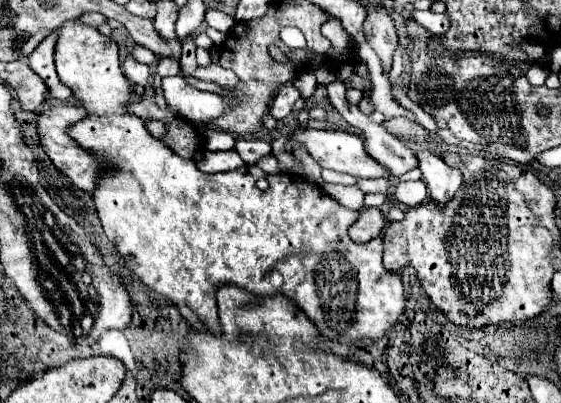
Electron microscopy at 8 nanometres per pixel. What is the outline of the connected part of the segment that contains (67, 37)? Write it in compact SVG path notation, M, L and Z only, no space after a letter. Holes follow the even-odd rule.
M79 19L67 21L57 33L57 75L73 89L75 97L89 113L87 119L69 127L67 133L85 149L107 155L115 161L93 191L93 201L103 231L123 255L125 267L149 289L167 299L171 305L187 305L197 321L213 335L223 333L215 303L215 293L221 285L237 285L261 297L287 297L311 319L311 323L317 325L319 335L333 343L377 341L385 337L395 323L399 323L407 305L403 279L399 273L391 273L383 267L383 239L371 239L361 245L351 241L347 229L357 219L357 211L339 205L323 193L323 189L305 183L293 173L267 175L257 165L243 165L223 173L203 173L193 161L181 159L159 139L151 137L145 123L125 111L131 83L121 71L115 39L101 35L99 29L85 25ZM259 177L269 179L267 191L257 189L255 183ZM273 271L283 275L283 285L279 289L269 281Z

